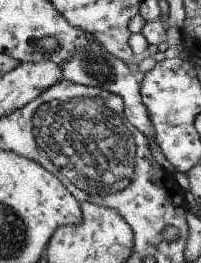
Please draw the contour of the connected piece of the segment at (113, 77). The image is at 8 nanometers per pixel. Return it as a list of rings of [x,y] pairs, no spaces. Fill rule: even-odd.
[[[87,38],[86,48],[78,49],[73,58],[69,58],[60,66],[63,79],[76,84],[83,84],[91,87],[101,87],[109,93],[121,97],[124,103],[125,119],[133,125],[137,131],[140,131],[149,140],[154,137],[154,129],[146,112],[145,106],[141,101],[140,84],[138,75],[129,69],[121,60],[107,53],[99,42]]]

